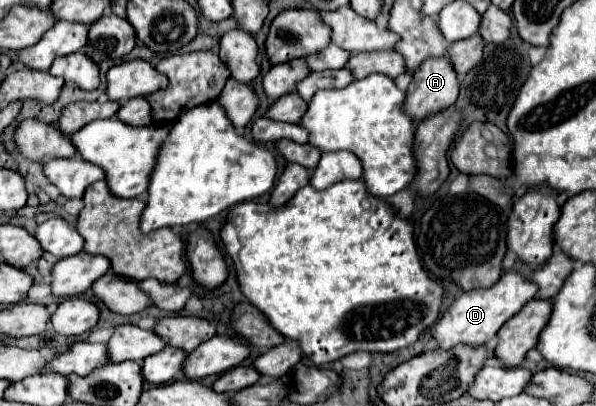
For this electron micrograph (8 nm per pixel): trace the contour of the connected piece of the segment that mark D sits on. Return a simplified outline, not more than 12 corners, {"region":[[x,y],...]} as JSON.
{"region":[[518,271],[462,293],[432,327],[440,349],[486,345],[538,293]]}

